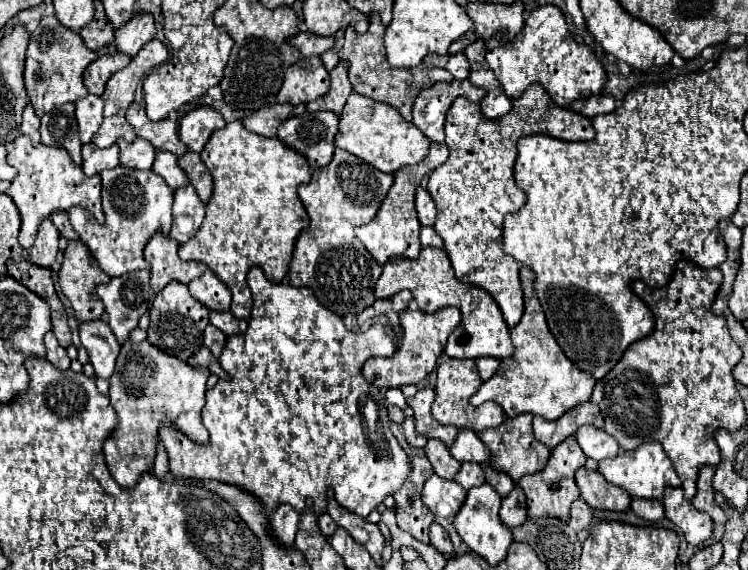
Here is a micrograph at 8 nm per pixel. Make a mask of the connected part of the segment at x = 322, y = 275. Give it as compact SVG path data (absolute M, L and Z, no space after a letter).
M336 148L332 162L326 168L314 170L308 184L298 186L298 196L308 212L310 224L296 240L288 282L292 286L310 288L318 302L338 316L356 316L372 306L382 266L354 236L354 226L368 224L376 216L390 186L390 174L384 174L354 154Z

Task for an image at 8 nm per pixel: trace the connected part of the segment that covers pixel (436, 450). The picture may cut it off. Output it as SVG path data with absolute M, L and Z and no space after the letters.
M434 438L428 440L424 452L426 452L426 456L430 458L434 472L436 472L440 478L452 480L452 478L456 476L456 472L460 470L460 466L462 466L458 460L454 460L454 458L450 456L448 448L446 448L440 440L434 440Z

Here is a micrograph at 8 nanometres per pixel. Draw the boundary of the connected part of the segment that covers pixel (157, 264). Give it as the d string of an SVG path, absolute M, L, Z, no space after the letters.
M160 232L144 248L144 258L150 264L150 286L158 294L166 284L180 282L188 284L190 280L204 274L206 266L202 262L182 262L178 258L178 242L162 236Z

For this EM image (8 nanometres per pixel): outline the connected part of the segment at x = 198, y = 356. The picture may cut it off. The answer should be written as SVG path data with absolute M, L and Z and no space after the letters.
M202 346L190 360L188 360L190 366L206 366L212 374L216 374L218 378L224 378L224 370L220 368L220 364L214 360L214 356L210 354L210 350L206 346Z

